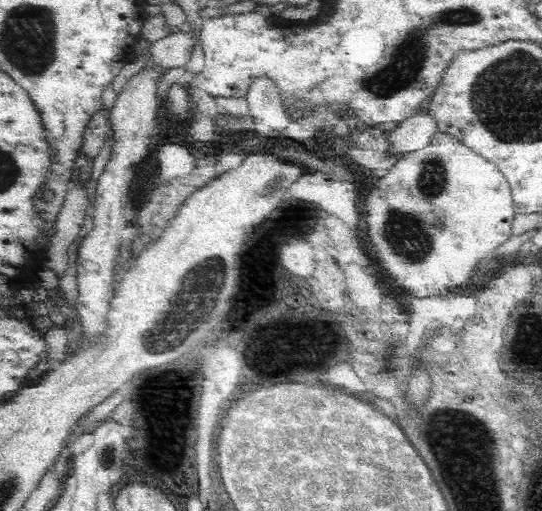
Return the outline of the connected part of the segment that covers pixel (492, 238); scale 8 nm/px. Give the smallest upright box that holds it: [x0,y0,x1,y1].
[367,130,515,297]

